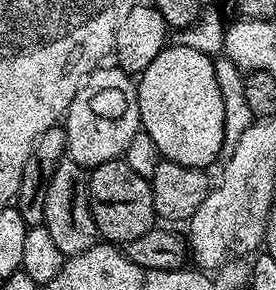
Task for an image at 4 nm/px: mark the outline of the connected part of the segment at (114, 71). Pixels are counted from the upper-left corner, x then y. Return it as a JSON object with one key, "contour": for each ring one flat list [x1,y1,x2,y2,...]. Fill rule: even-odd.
{"contour":[[118,66,105,67,98,67,85,80,76,92,63,122,68,135,68,157,86,170,122,157,141,128,138,83,133,80,127,82,128,75]]}

